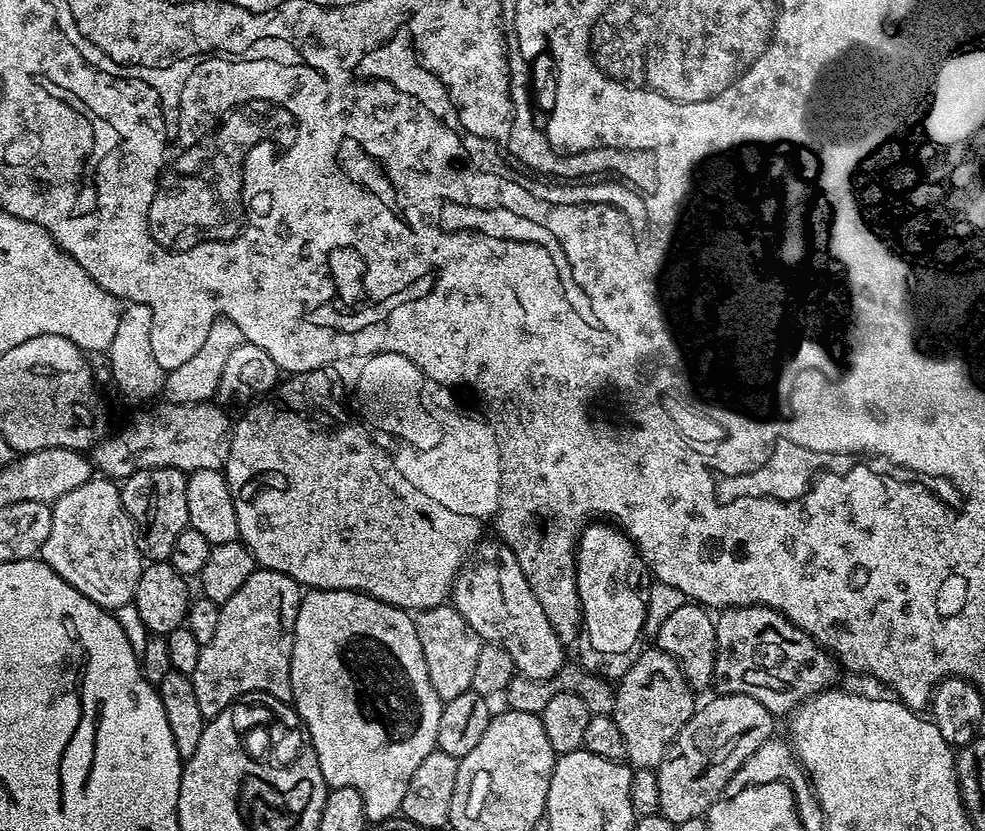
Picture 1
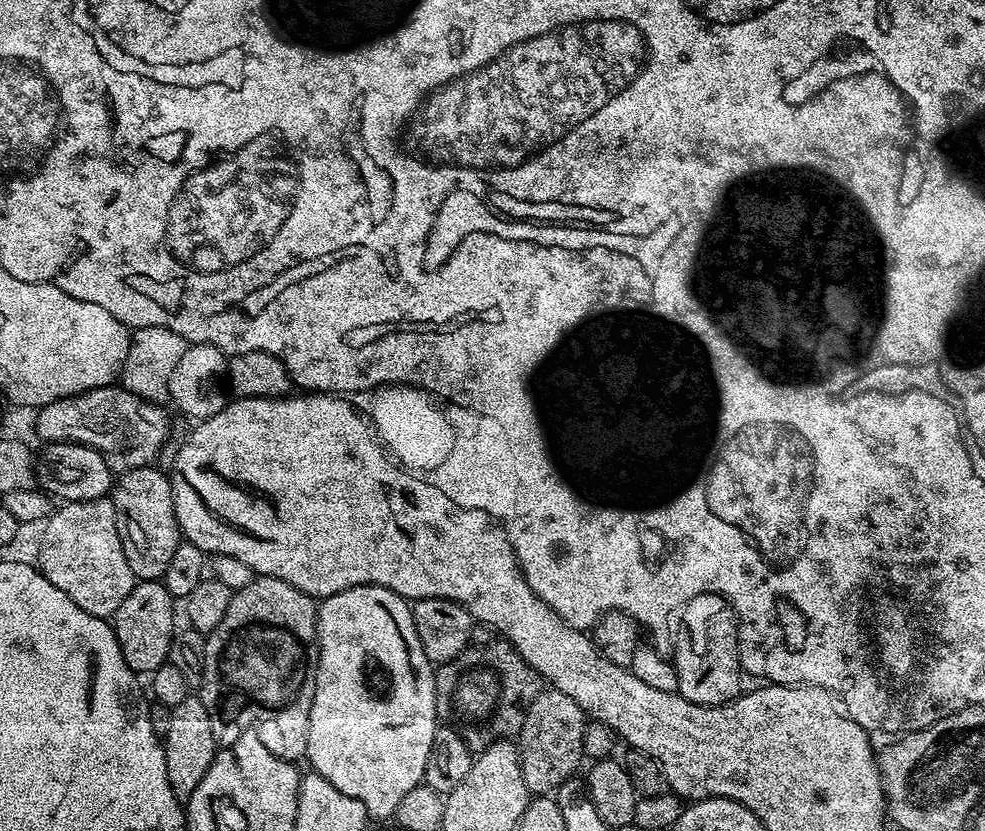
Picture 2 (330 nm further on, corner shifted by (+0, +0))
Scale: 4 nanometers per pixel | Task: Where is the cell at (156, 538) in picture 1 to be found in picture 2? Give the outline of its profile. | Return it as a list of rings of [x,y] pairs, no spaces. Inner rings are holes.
[[[132,468],[124,477],[115,481],[110,493],[112,505],[116,508],[116,521],[120,536],[124,540],[126,562],[130,562],[130,570],[137,581],[163,581],[166,566],[170,566],[170,557],[174,550],[182,543],[180,523],[176,517],[176,494],[172,490],[172,480],[164,472],[156,468]]]

